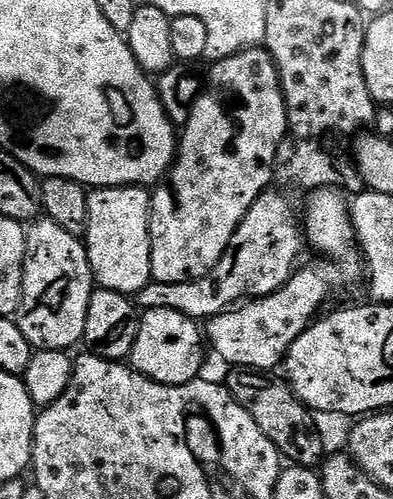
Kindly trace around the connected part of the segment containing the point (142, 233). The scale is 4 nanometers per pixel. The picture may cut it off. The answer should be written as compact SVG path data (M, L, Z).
M144 187L136 188L95 188L89 192L87 202L87 230L83 243L89 255L93 279L100 287L115 290L133 298L153 280L151 270L151 234L149 233L149 202L151 196Z

